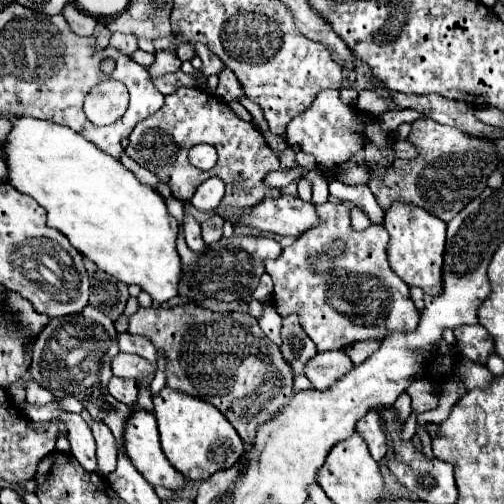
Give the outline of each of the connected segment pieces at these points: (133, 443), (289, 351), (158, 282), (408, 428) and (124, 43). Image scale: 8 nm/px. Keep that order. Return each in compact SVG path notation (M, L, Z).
M134 407L132 415L128 417L128 423L124 425L124 451L130 457L132 465L142 473L142 477L152 485L152 487L168 487L168 489L176 489L184 485L184 477L170 465L170 461L166 459L162 447L160 447L160 439L158 439L158 425L154 419L154 413L144 411L142 407Z
M288 315L282 319L282 339L284 345L280 347L280 351L284 359L292 365L296 373L300 373L304 369L304 363L316 355L316 345L300 327L298 315Z
M16 117L12 119L12 131L4 141L4 163L8 169L8 183L16 191L34 197L48 211L48 227L66 235L68 241L102 271L128 285L140 285L156 303L176 297L182 271L176 251L176 235L180 231L178 221L168 213L160 193L148 185L142 185L118 159L100 151L94 143L70 127L42 119Z
M412 411L412 413L410 414L410 417L408 418L408 420L406 421L406 423L404 424L404 428L401 434L401 440L404 442L408 442L412 439L412 437L415 435L416 433L416 417L418 416L418 413L414 413L414 411Z
M114 33L110 39L110 45L116 47L118 51L132 55L134 51L138 51L138 39L134 35L124 35L124 33Z

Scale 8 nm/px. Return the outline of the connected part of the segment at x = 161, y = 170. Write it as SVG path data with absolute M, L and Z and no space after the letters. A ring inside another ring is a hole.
M180 87L166 95L162 109L132 129L126 153L140 167L152 171L162 183L170 185L172 195L180 201L190 201L208 177L220 177L226 185L222 207L254 207L264 197L280 195L280 189L264 183L268 173L280 169L280 161L262 133L252 123L238 119L226 103L198 87ZM198 143L208 143L218 149L218 163L210 171L202 171L188 161L190 147Z

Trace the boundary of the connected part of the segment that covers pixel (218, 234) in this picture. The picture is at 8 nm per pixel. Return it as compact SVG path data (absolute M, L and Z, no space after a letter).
M212 215L202 223L202 239L206 245L222 239L222 225L224 225L224 219L220 215Z

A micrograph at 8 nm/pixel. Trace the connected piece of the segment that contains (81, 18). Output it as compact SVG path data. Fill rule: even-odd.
M74 3L66 5L64 13L62 13L70 25L70 29L76 33L76 35L92 35L94 27L98 25L98 19L88 15L86 11L80 11Z

